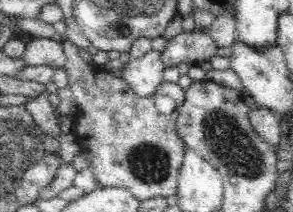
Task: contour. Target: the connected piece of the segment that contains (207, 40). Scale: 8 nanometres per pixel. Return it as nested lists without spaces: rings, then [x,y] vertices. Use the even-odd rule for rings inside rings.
[[[206,29],[183,31],[166,41],[161,51],[161,58],[165,67],[174,67],[178,63],[197,64],[210,59],[216,54],[218,46],[206,32]]]

